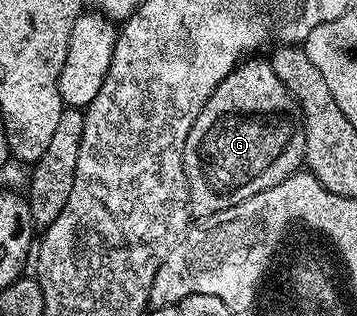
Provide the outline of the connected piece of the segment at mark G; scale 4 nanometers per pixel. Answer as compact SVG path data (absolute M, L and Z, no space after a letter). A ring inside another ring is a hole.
M258 56L251 57L249 60L243 60L239 62L238 69L231 72L231 74L218 85L216 92L212 92L212 96L204 104L200 116L196 116L196 120L188 132L188 140L184 144L184 176L188 176L190 213L195 219L209 220L215 216L221 215L223 212L233 211L234 206L240 204L244 200L248 200L248 196L256 196L256 192L264 192L268 188L280 184L280 180L297 174L299 170L303 169L305 161L306 133L304 132L302 110L298 106L298 101L292 96L292 92L288 88L284 88L280 76L276 76L276 72L272 72L269 61L262 59L261 62Z

